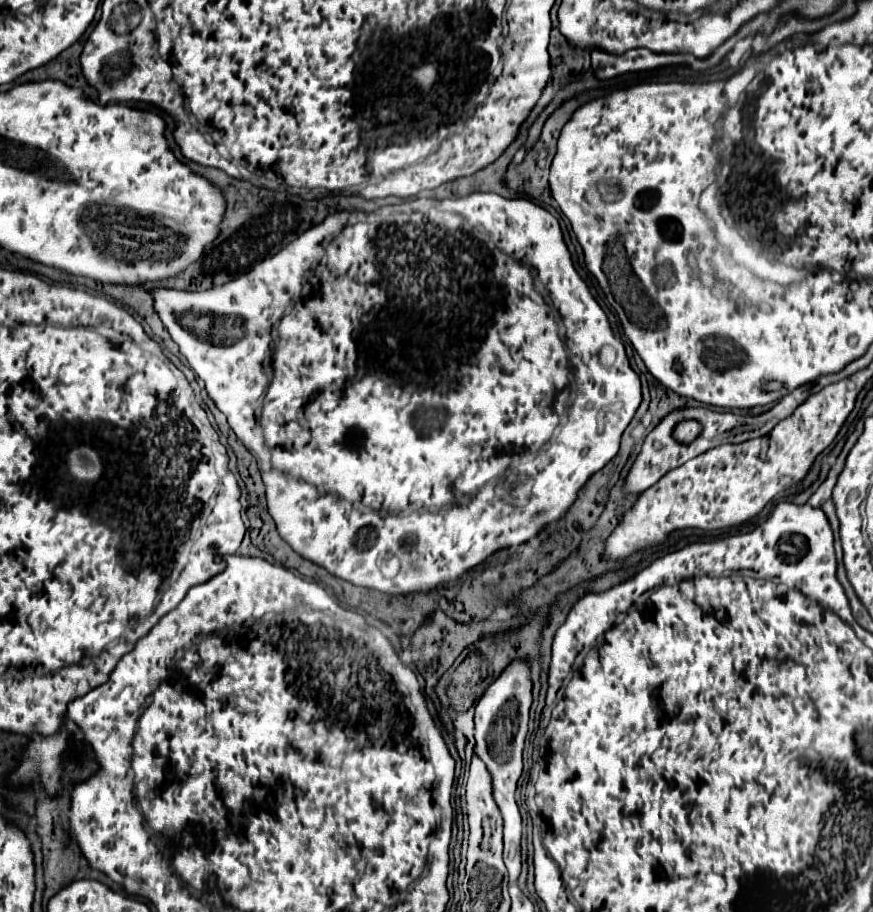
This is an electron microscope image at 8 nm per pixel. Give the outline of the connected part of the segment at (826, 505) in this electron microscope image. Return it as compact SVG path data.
M842 463L832 465L826 481L824 481L824 483L818 487L818 491L810 497L810 501L816 501L816 503L818 503L816 507L820 507L820 509L826 513L828 521L834 523L834 527L836 527L836 523L838 523L838 517L836 517L834 503L832 503L832 489L834 489L834 485L836 485L836 477L838 477L840 471L842 471Z

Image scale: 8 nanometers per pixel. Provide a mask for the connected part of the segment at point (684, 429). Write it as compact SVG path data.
M682 421L676 429L674 429L674 437L682 443L690 443L700 435L700 423L698 421Z

